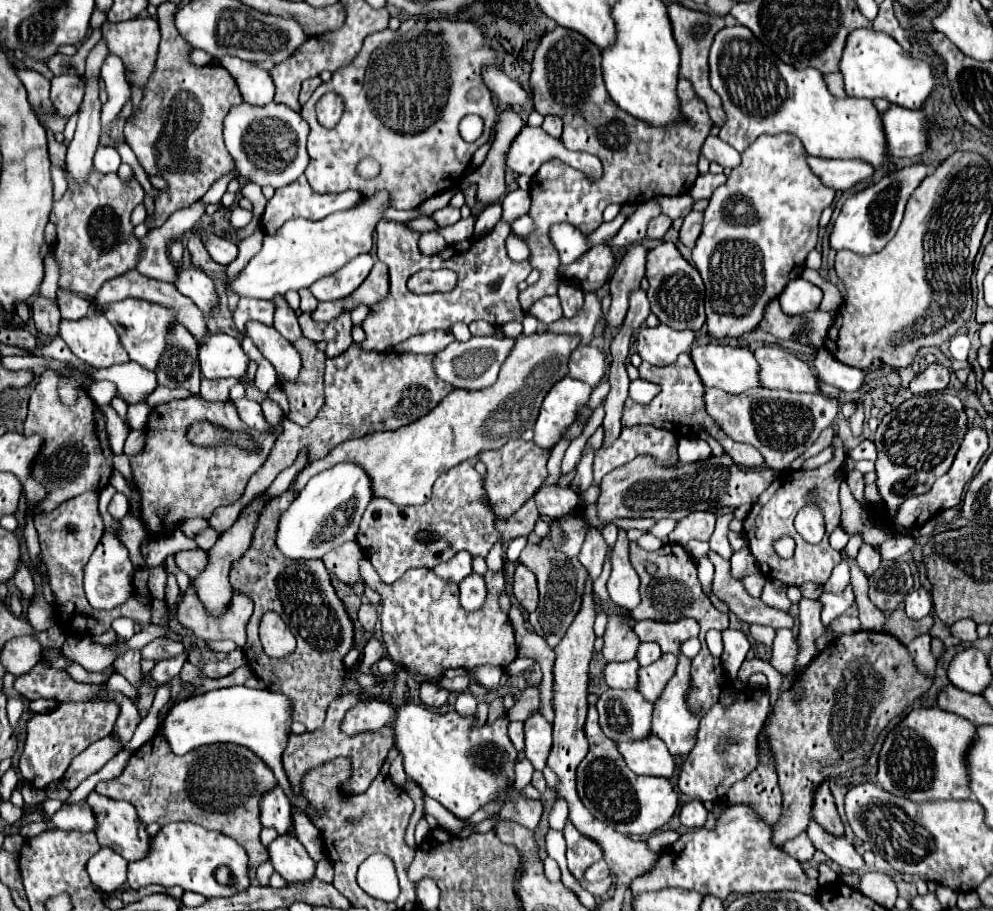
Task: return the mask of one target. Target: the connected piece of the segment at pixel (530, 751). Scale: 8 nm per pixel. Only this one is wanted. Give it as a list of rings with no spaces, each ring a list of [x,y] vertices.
[[[534,712],[524,722],[524,734],[526,734],[524,754],[536,770],[542,770],[546,764],[548,752],[552,748],[552,724],[548,724],[540,712]]]

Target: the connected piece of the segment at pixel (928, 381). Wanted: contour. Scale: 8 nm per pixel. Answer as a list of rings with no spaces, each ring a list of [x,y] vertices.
[[[930,364],[924,372],[916,374],[910,382],[910,392],[920,396],[920,394],[930,394],[930,392],[938,392],[944,390],[948,386],[950,380],[950,370],[942,364]]]

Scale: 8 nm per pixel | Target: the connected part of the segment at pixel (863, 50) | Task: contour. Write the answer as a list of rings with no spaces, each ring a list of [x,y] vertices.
[[[856,28],[846,38],[840,58],[840,72],[844,76],[844,90],[854,98],[884,98],[892,104],[920,110],[934,88],[934,76],[924,60],[912,58],[892,36],[872,28]]]

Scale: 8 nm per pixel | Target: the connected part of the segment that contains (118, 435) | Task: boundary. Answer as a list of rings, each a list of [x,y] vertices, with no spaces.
[[[102,406],[102,412],[106,416],[106,428],[108,428],[112,452],[114,454],[122,454],[122,446],[124,446],[124,440],[126,440],[126,436],[128,436],[130,430],[124,426],[124,422],[120,420],[120,416],[110,406]]]

